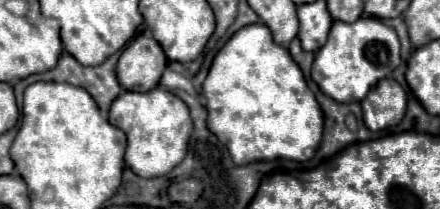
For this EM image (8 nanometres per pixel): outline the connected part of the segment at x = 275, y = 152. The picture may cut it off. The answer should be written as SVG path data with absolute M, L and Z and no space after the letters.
M266 24L244 26L220 48L202 84L202 94L206 96L208 128L218 136L218 140L222 140L222 144L226 144L236 164L276 158L306 162L314 156L318 144L322 142L324 112L314 92L308 88L300 66L284 46L272 40L272 32L266 28Z

